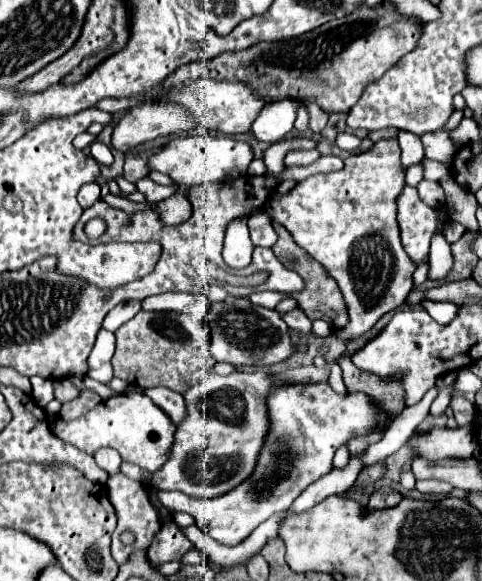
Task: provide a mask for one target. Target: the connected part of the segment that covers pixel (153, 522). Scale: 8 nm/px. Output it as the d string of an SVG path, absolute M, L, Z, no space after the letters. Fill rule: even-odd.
M118 473L118 475L110 477L108 479L108 489L110 489L110 501L112 501L112 505L116 509L116 515L118 515L118 527L112 535L112 557L116 559L118 565L122 565L134 549L148 549L150 547L154 535L160 531L160 517L158 517L150 497L148 497L148 487L138 483L138 481L128 479L124 473ZM124 531L130 531L134 535L134 541L130 545L124 545L122 539L120 539L120 535Z

